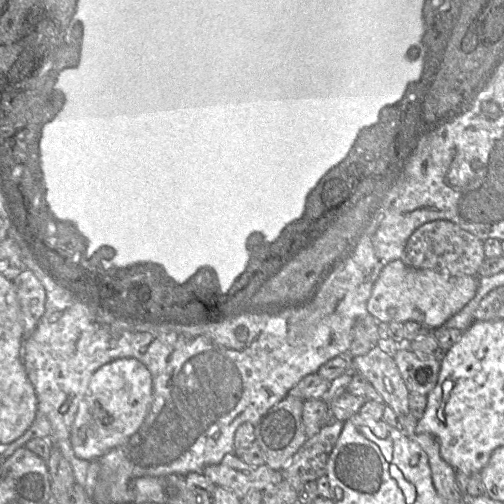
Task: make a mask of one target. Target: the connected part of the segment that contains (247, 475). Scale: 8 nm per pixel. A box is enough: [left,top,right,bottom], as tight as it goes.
[203,452,283,499]

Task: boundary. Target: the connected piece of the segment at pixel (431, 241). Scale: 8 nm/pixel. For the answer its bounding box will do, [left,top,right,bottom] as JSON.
[402,220,485,276]

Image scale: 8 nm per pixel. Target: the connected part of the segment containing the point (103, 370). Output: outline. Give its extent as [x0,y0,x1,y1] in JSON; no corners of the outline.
[71,358,153,461]

